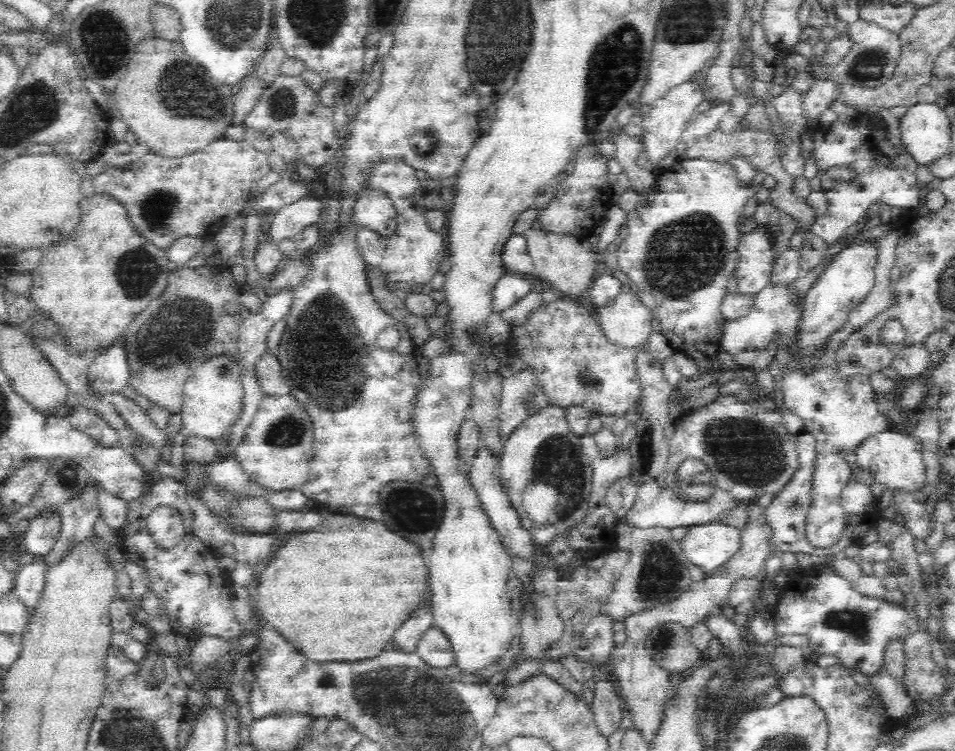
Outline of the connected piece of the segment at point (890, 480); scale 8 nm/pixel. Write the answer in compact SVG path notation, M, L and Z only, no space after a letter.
M894 427L880 431L864 438L862 444L854 450L857 465L872 474L872 480L881 484L885 489L908 491L918 498L920 486L928 485L925 460L923 459L922 443L909 434L898 432Z

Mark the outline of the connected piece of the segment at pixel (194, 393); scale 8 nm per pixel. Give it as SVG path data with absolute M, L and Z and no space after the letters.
M215 356L202 362L188 375L180 409L184 437L197 436L215 442L223 441L238 420L243 407L243 386L238 363L227 356Z

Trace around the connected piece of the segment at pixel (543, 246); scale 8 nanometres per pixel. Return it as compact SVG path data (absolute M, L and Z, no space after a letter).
M540 230L524 232L528 254L533 261L532 277L549 282L556 290L563 292L567 298L576 301L577 297L586 294L595 280L597 257L592 252L591 244L586 237L560 235Z

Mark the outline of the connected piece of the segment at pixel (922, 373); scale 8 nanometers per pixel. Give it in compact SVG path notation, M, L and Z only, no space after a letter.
M924 344L913 345L900 350L893 361L892 368L900 378L925 378L930 369L930 352L926 351Z

